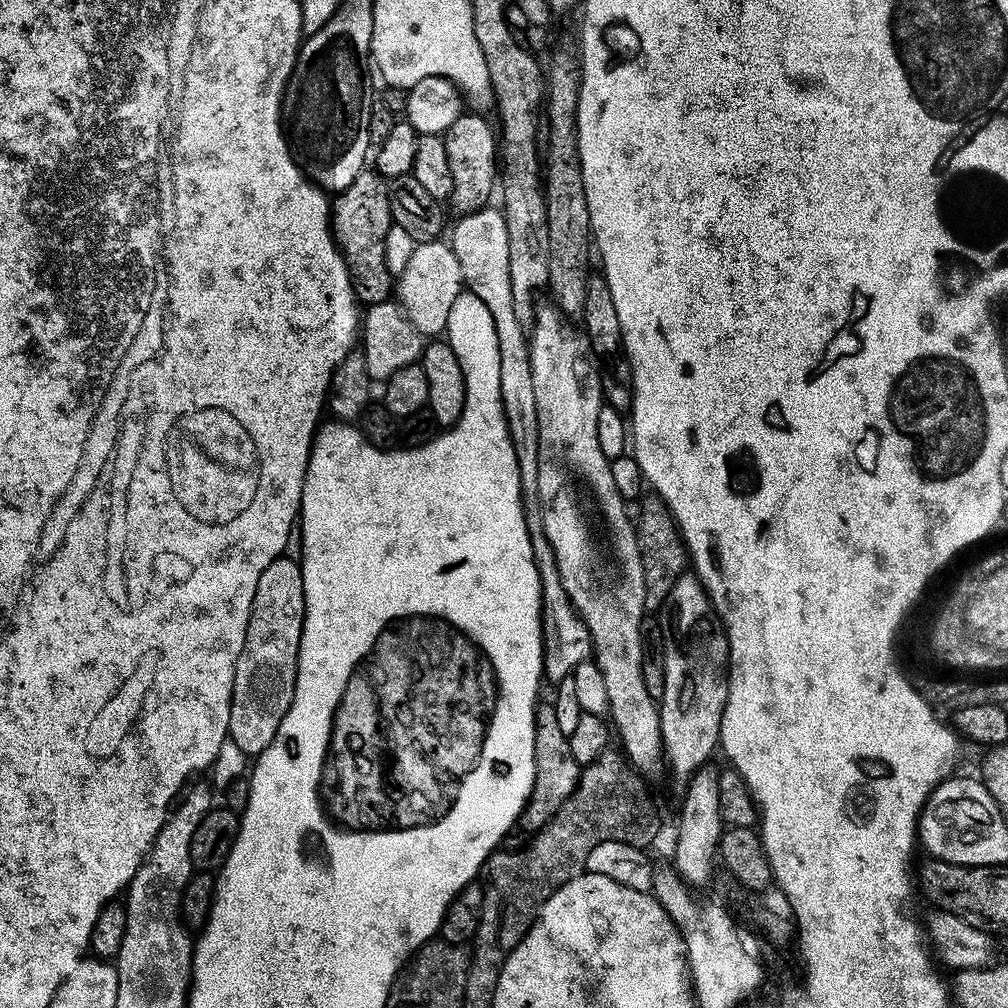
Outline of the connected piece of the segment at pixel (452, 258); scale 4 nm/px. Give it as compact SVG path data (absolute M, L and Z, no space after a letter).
M437 238L428 243L417 244L396 282L399 301L403 305L410 305L408 317L411 324L426 338L437 337L447 329L450 308L464 288L457 255L447 241L442 241Z

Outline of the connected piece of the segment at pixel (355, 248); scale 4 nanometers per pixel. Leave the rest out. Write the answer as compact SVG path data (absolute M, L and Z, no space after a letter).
M365 170L350 182L350 186L335 193L330 204L332 234L336 237L336 246L348 266L348 275L354 281L356 299L364 306L382 303L394 292L394 276L386 268L384 254L386 234L393 225L388 183L379 172Z

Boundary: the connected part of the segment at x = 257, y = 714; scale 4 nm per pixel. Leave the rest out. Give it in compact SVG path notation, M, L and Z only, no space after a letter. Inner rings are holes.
M250 620L246 642L236 663L228 735L245 756L255 758L266 751L282 718L290 710L296 689L296 667L304 620Z

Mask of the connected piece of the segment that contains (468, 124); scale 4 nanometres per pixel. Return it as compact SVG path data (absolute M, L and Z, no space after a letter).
M461 114L454 126L450 126L443 134L446 157L453 179L453 190L450 204L457 208L457 213L474 212L477 208L489 203L488 195L492 187L498 184L498 136L483 120L480 114Z

